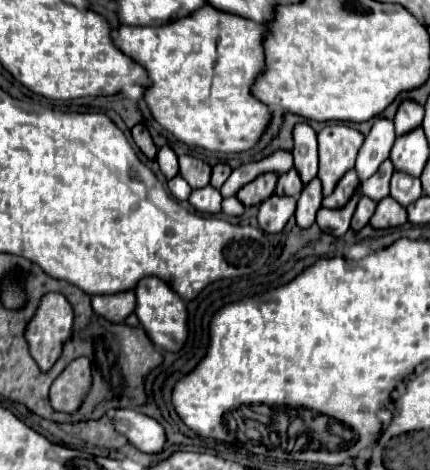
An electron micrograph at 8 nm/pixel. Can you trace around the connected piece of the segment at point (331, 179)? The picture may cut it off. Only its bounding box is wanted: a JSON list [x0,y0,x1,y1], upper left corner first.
[317,124,363,196]

